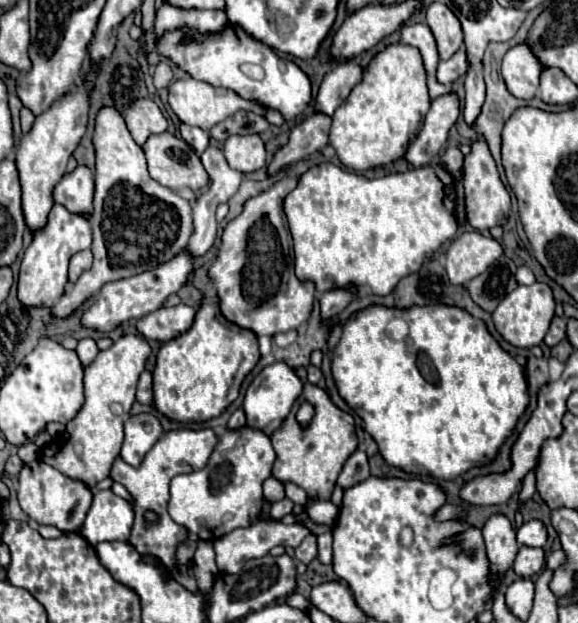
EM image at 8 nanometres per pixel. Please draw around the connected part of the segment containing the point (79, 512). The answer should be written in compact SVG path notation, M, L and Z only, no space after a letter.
M40 459L24 465L18 477L18 501L22 511L32 521L38 525L52 525L62 533L80 531L80 521L84 521L84 513L88 513L88 505L92 505L92 491L88 485L82 481L72 481Z

